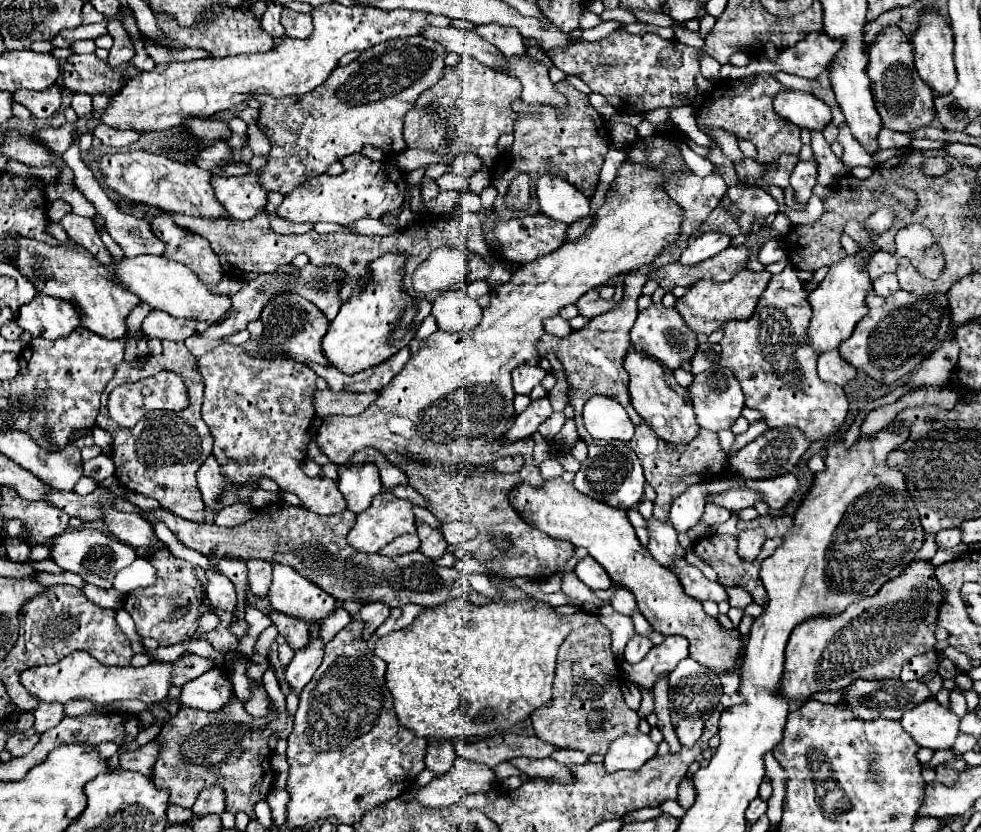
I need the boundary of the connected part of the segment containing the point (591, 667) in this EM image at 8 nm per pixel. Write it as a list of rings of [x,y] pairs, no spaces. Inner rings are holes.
[[[579,609],[577,613],[563,615],[563,617],[571,625],[571,633],[565,637],[563,645],[559,647],[551,703],[539,707],[531,715],[533,729],[539,739],[545,739],[557,747],[579,749],[587,755],[593,753],[605,755],[613,739],[617,739],[623,733],[639,731],[639,715],[625,705],[621,693],[623,677],[619,671],[619,663],[611,651],[611,633],[599,621],[597,613],[585,613],[583,609]],[[595,707],[603,707],[607,715],[605,715],[603,729],[593,733],[585,723],[589,711]]]

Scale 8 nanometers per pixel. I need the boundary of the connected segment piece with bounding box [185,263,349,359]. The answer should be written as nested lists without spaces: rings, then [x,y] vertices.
[[[287,263],[285,267],[279,267],[277,271],[273,273],[261,273],[257,275],[255,279],[249,279],[245,281],[245,285],[241,287],[241,291],[237,295],[233,295],[233,307],[235,307],[235,313],[231,317],[227,317],[221,325],[211,325],[207,327],[207,331],[203,333],[195,333],[191,335],[189,339],[185,339],[185,347],[193,353],[193,357],[203,357],[207,351],[213,351],[213,347],[217,347],[219,343],[223,343],[225,337],[231,337],[239,331],[245,329],[245,325],[253,319],[257,319],[263,311],[263,307],[277,295],[281,293],[297,293],[309,301],[313,301],[329,319],[333,319],[341,307],[341,299],[339,299],[339,293],[341,293],[341,287],[345,283],[347,273],[341,269],[341,267],[333,267],[333,265],[319,265],[315,267],[313,263],[307,263],[303,269],[297,269],[295,265]]]

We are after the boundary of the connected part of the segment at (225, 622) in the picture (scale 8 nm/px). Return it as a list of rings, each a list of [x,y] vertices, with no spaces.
[[[217,611],[219,617],[221,617],[221,623],[217,629],[213,629],[211,633],[205,633],[203,637],[221,653],[227,653],[227,651],[235,651],[239,647],[239,639],[229,631],[229,623],[233,621],[233,615],[225,613],[225,611]]]

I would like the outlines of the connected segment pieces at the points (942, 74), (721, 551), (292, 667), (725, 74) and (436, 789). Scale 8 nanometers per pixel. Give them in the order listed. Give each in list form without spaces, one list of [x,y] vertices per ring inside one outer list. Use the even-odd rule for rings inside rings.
[[[923,11],[917,23],[917,31],[913,35],[913,49],[915,49],[915,69],[921,79],[937,91],[951,91],[955,87],[955,63],[953,63],[953,29],[945,15],[937,11]]]
[[[711,535],[693,543],[693,553],[709,563],[717,571],[717,581],[725,587],[743,587],[751,593],[755,603],[765,607],[767,591],[761,581],[749,581],[749,567],[743,567],[743,559],[737,555],[735,535]],[[741,567],[741,571],[737,571]]]
[[[321,623],[309,625],[311,639],[309,639],[307,647],[303,647],[301,651],[295,651],[295,657],[291,659],[291,663],[287,667],[287,681],[289,681],[291,689],[297,693],[301,693],[301,689],[309,683],[309,679],[313,677],[313,673],[321,665],[325,645],[319,637],[319,631],[321,631]]]
[[[823,31],[817,35],[807,35],[801,43],[795,47],[789,47],[781,51],[777,61],[769,61],[765,57],[751,59],[749,65],[745,67],[733,67],[733,65],[723,65],[721,67],[721,77],[723,79],[739,79],[755,73],[775,73],[775,71],[785,71],[797,77],[805,79],[817,79],[835,53],[841,49],[839,41],[831,41]]]
[[[457,757],[453,771],[449,771],[449,775],[435,777],[429,785],[421,787],[417,791],[415,801],[421,807],[445,809],[445,807],[461,801],[469,793],[487,791],[489,785],[493,785],[493,783],[495,783],[493,769]]]

